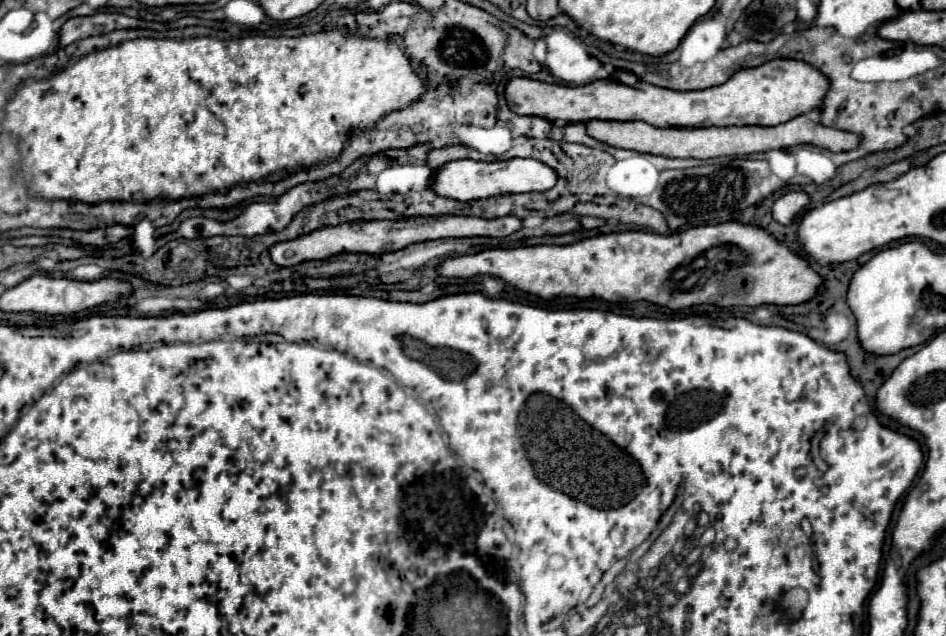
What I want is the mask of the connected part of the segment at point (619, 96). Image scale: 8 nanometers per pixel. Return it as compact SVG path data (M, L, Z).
M772 59L762 67L742 69L726 83L704 91L672 91L650 83L638 83L644 89L628 87L616 81L594 81L588 85L552 85L526 77L510 79L506 99L518 115L538 115L550 121L564 119L586 123L590 119L608 121L646 121L654 127L726 127L726 125L780 125L792 117L818 109L830 87L830 81L810 63L796 59Z

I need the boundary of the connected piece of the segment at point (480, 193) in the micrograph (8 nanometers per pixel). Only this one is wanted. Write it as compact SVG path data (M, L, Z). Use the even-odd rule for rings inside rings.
M510 159L510 161L452 161L446 167L438 169L432 189L438 191L438 195L446 195L456 201L474 201L474 199L486 199L506 193L530 193L530 191L548 191L556 185L558 175L552 167L544 165L536 159Z

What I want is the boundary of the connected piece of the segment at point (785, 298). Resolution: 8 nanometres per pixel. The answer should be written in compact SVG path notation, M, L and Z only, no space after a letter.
M720 223L720 225L702 225L692 227L674 235L658 235L646 231L624 231L588 237L572 245L538 245L538 247L518 247L518 249L486 249L476 255L448 257L436 267L442 277L472 279L476 275L498 277L504 283L538 295L542 299L556 297L600 297L604 301L648 301L668 309L686 309L700 303L712 303L722 307L732 305L750 305L758 307L764 303L770 305L800 305L810 301L822 289L822 277L788 247L780 245L760 227L742 225L742 223Z

